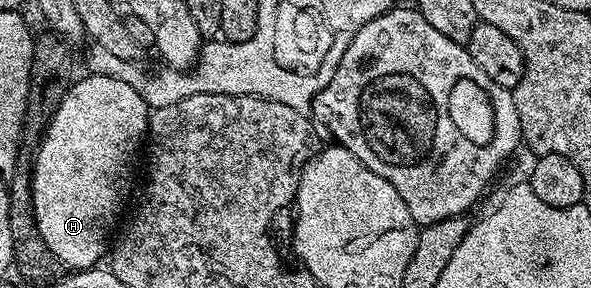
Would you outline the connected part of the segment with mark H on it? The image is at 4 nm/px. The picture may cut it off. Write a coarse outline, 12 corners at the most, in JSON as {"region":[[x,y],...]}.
{"region":[[87,74],[37,144],[34,220],[62,267],[103,262],[148,108]]}

